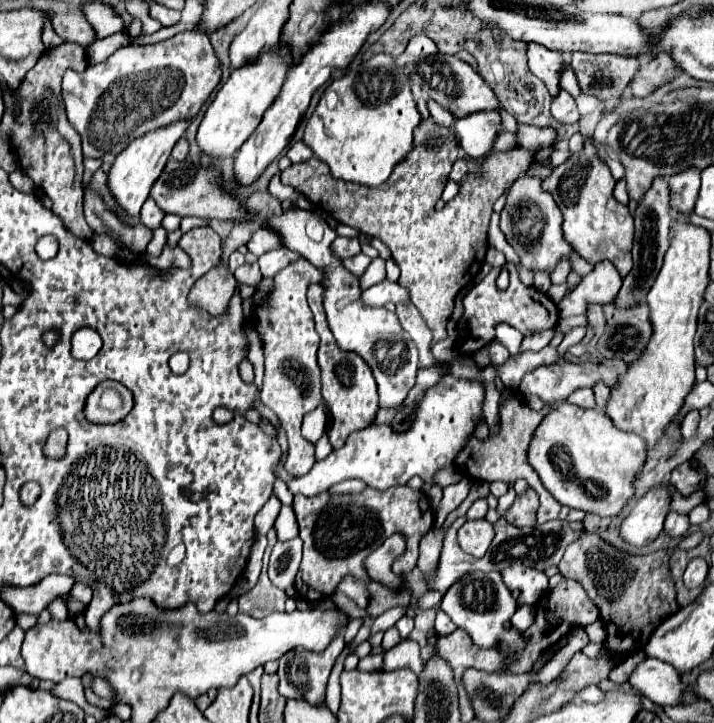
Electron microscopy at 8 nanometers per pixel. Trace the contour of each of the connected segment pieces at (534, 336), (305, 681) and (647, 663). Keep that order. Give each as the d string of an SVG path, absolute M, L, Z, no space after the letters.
M543 331L543 333L527 333L521 341L521 351L541 351L543 347L549 345L549 339L553 337L553 331Z
M341 635L333 637L331 643L327 645L327 649L323 653L311 653L307 649L293 649L293 651L287 651L281 659L279 659L279 693L287 699L305 699L313 705L321 705L325 701L325 685L327 685L327 679L329 679L329 673L331 669L325 669L325 667L333 667L335 659L339 657L339 653L343 651L345 647L345 639Z
M651 657L637 663L629 675L629 683L657 705L677 705L685 691L677 671L669 663Z

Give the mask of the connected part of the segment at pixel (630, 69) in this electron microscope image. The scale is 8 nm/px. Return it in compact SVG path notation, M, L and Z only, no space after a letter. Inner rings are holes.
M573 53L571 59L581 91L601 101L619 99L631 83L631 77L639 71L639 65L641 57L615 57L615 53Z

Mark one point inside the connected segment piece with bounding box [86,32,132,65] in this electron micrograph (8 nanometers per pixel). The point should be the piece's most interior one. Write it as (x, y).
(99, 51)

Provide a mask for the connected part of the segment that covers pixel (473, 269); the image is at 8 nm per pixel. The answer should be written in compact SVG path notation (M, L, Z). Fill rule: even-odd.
M425 119L417 129L437 129L437 135L431 131L419 133L415 139L415 149L379 187L363 187L359 183L335 179L333 175L317 175L317 161L321 161L317 157L285 169L281 173L281 183L301 191L311 203L327 209L327 213L331 213L337 221L367 237L377 237L389 247L395 263L401 269L397 283L409 289L411 303L419 309L421 317L431 329L431 345L435 345L435 341L447 337L447 319L457 293L475 279L485 263L487 227L493 203L515 179L525 175L535 151L517 145L505 153L491 153L481 169L487 173L481 177L467 177L457 197L443 209L435 209L451 165L455 159L459 159L457 141L449 129L439 127L433 123L433 119Z

